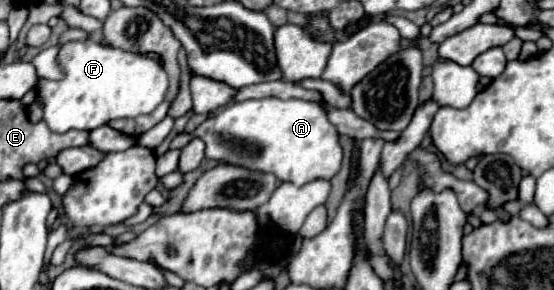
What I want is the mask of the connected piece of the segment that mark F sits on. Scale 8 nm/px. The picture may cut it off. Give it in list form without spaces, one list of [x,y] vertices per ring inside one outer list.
[[[94,40],[64,44],[58,62],[66,72],[64,80],[42,80],[38,84],[44,122],[52,132],[66,132],[70,128],[94,130],[116,118],[150,114],[164,100],[168,88],[168,76],[156,60],[102,46]]]

